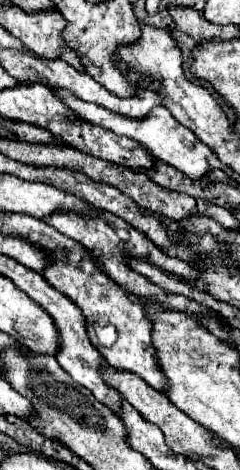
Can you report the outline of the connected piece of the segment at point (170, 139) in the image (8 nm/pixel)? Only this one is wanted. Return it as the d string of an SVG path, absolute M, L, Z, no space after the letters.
M49 87L63 103L67 103L67 107L71 107L71 111L75 111L75 115L79 115L81 119L87 119L89 123L95 123L99 127L107 127L109 131L117 133L117 135L125 135L129 139L135 139L137 143L141 143L153 157L169 163L171 167L179 169L181 173L185 173L189 179L199 179L203 175L207 175L209 171L209 163L207 157L213 153L205 143L201 143L193 131L189 131L187 127L183 127L181 123L175 121L175 117L165 109L165 107L155 107L155 111L151 111L151 115L147 115L147 119L123 119L123 115L115 115L115 111L107 111L105 107L93 105L93 103L83 103L81 99L75 99L75 95L71 95L69 91L55 91L55 87Z

